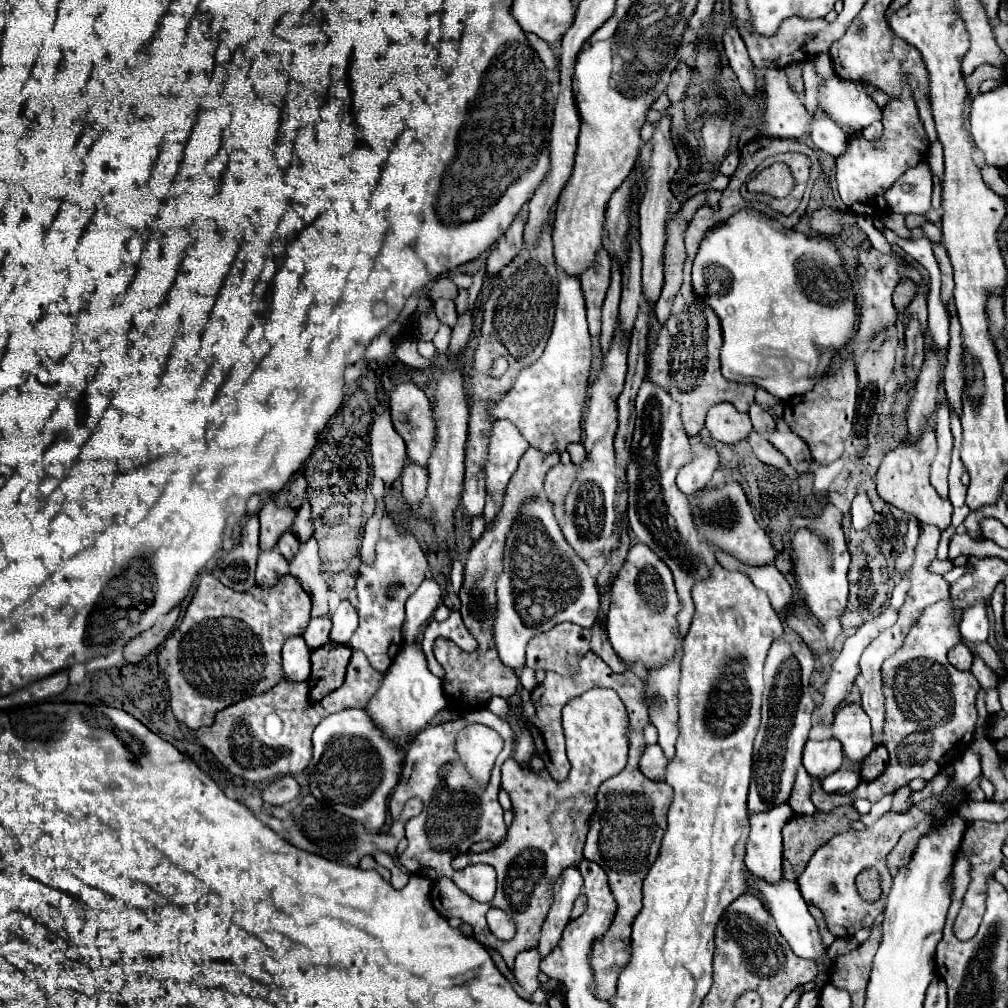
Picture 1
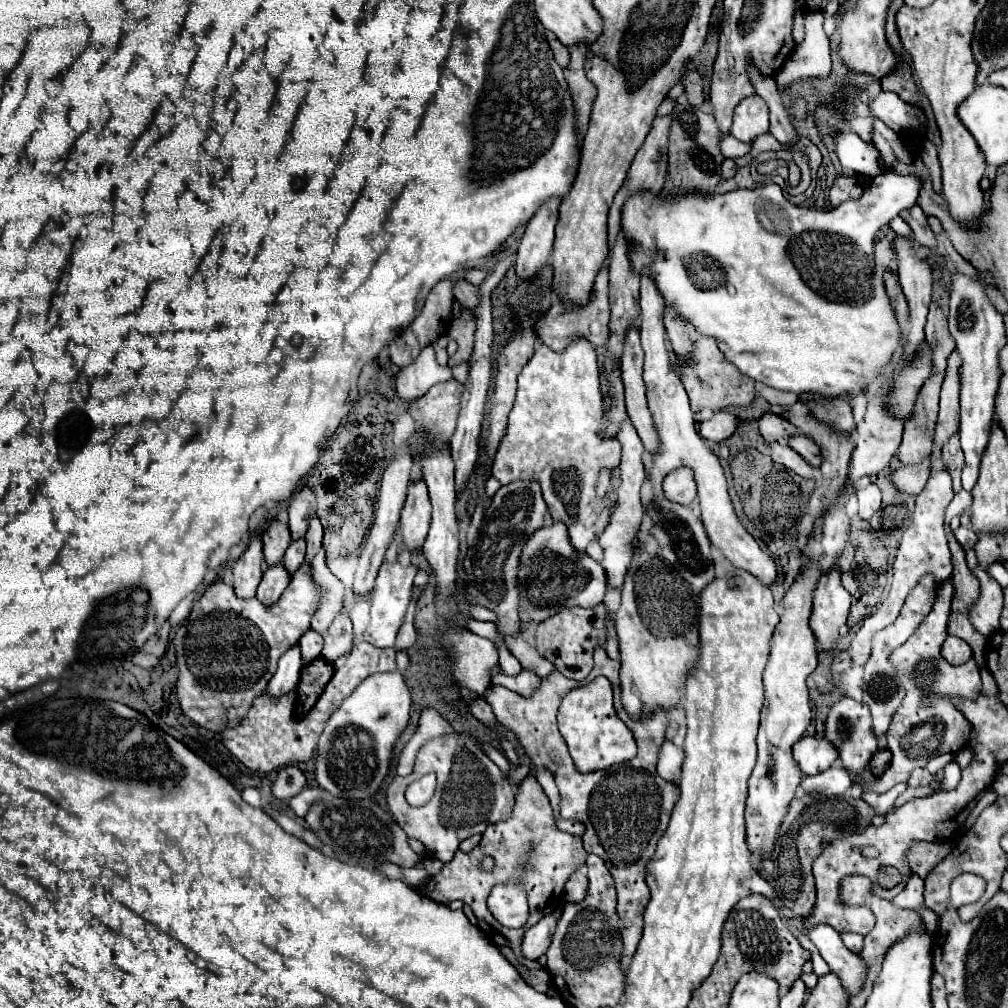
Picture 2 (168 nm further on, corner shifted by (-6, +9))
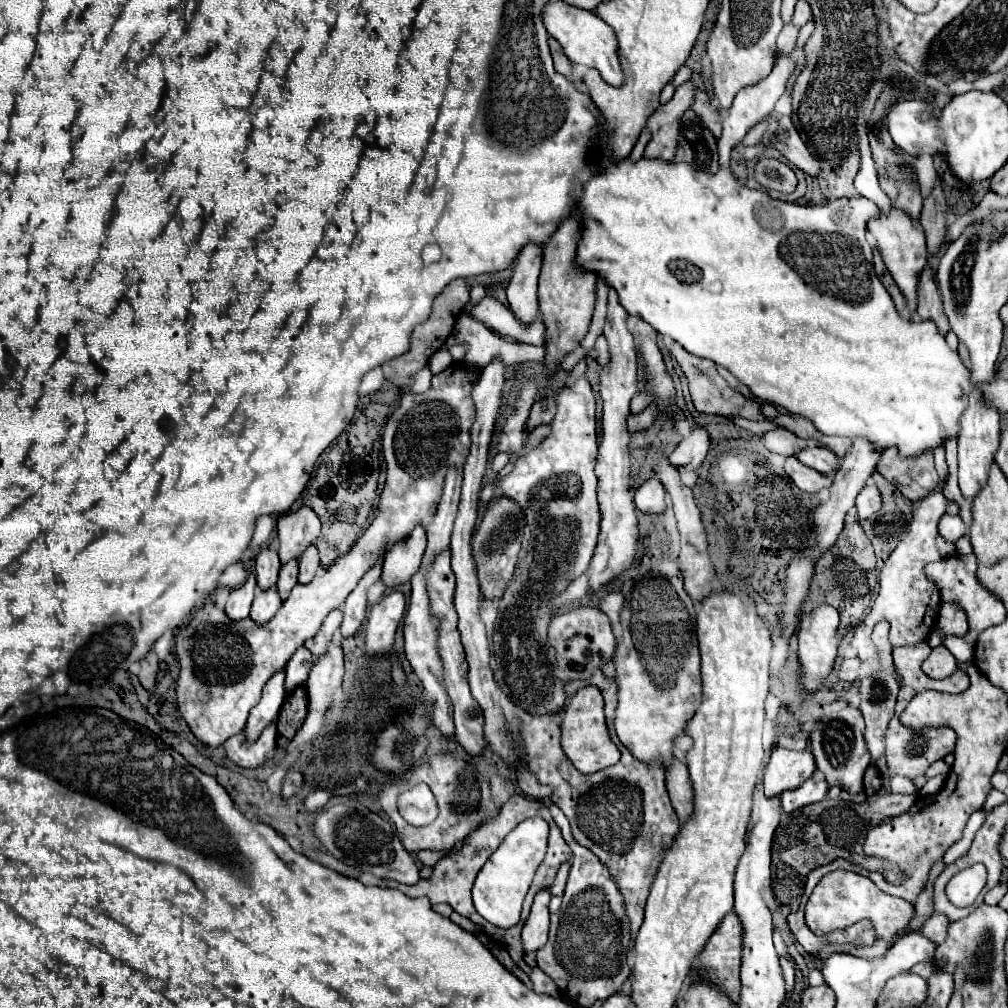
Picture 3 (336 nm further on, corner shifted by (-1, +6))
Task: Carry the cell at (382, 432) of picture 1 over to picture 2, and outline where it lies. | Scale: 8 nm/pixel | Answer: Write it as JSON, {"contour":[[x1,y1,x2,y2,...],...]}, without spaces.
{"contour":[[405,447,405,451,401,455,397,455,385,469,383,473,383,479,381,479,381,487,379,487,379,501,377,501,377,509,375,509,375,521,373,521,373,527,361,547,361,555,359,555,359,565,357,565,357,571,355,571,355,583,353,583,353,591,355,593,371,593,371,587,375,585,375,579,377,579,377,573,379,573,379,567,383,563,383,557,385,557,385,549,389,547,391,543,391,537,395,533,395,527,397,527,397,521,399,521,399,513,401,513,401,507,405,503,405,495,407,495,407,483,411,481,409,479,409,471,411,471,411,465,413,465,413,455,411,451]]}

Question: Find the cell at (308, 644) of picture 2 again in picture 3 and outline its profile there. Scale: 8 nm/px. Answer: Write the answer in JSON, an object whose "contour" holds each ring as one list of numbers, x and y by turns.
{"contour":[[304,646,298,648,294,658,290,658,290,662,286,664,286,694,290,694,294,688,306,684,312,664,314,664,314,656]]}

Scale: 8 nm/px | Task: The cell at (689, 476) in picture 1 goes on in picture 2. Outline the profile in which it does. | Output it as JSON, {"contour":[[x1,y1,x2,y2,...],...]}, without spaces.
{"contour":[[679,467,671,471,663,481,663,489,669,499,689,505,697,497,697,483,695,483,693,471,689,467]]}

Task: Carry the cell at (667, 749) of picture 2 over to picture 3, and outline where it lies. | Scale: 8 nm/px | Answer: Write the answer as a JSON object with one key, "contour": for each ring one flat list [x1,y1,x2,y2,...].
{"contour":[[676,758,666,772,666,788,668,788,668,794,670,794,672,806,678,814,678,820,680,820,680,824,684,824,694,812,692,782,690,782,690,776,688,776,688,768,682,762,678,762]]}

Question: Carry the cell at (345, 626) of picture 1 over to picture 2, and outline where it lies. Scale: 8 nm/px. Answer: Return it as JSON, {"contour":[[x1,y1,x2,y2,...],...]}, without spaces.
{"contour":[[341,611,331,623,331,627,323,633,323,637,325,637,325,647,321,655,327,663,335,663,339,655,343,655,343,651,351,649,353,643,353,623,349,615]]}

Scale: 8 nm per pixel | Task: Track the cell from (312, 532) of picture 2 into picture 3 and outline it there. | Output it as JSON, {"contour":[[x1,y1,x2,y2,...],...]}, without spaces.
{"contour":[[310,546,302,554,302,558,300,558,300,576,298,576,298,582,300,584,308,584,314,578,314,572,316,572,318,566,320,566,318,550,316,550,316,546]]}

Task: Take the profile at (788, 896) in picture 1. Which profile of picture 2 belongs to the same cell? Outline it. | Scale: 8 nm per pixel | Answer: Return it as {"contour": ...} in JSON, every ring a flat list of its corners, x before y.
{"contour":[[819,923,819,925,805,927,805,935,813,941,821,957,827,961,829,969,839,975,841,983,847,987,849,995,853,997,855,991,863,987,865,969,867,969,865,963,857,957,857,953,849,951,843,945,839,933,831,925]]}

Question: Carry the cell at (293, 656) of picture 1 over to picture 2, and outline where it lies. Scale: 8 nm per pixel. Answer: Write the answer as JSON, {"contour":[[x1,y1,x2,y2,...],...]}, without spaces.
{"contour":[[293,645,279,659,279,669,273,675,273,679,269,681,267,691,271,691,271,695,285,695,287,691,293,691,299,685,301,669,303,669,301,649,299,649,299,645]]}

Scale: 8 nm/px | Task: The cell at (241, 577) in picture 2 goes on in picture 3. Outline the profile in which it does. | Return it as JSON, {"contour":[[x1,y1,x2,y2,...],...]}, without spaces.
{"contour":[[250,574,248,580,240,588,230,592,230,598,226,602,226,616,230,620,248,618,252,598,254,598,254,590,256,590,256,578,254,578,254,574]]}

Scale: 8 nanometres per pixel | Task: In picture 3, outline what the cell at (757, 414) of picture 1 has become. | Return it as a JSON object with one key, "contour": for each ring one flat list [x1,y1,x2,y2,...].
{"contour":[[786,428,766,432,762,440,770,452,782,454,782,456,796,456,800,450,804,450,808,446,808,442,804,438,798,438,796,434,792,434]]}

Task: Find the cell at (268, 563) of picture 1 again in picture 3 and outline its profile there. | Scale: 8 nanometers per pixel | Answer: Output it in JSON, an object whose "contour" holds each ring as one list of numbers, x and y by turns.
{"contour":[[270,588,266,592,258,590,258,594,254,596,250,618,254,618,256,624,266,624,270,618,274,618,274,614,278,612,280,606,282,606,282,602,278,598,276,588]]}

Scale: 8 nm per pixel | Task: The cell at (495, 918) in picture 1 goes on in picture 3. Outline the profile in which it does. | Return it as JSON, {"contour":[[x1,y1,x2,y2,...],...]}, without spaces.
{"contour":[[528,818,522,824,518,824,504,838,504,842,498,846,498,850,488,858,488,862,478,872,474,888,472,888,474,908,484,920,488,920,490,924,494,924,498,928,512,928,518,924,524,896,532,884,536,868,540,866,540,862,546,854,546,842,548,842,546,820]]}

